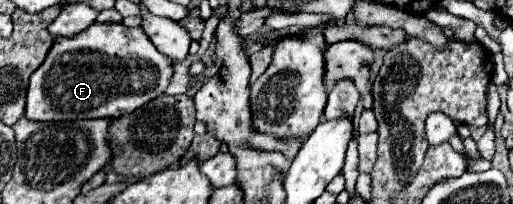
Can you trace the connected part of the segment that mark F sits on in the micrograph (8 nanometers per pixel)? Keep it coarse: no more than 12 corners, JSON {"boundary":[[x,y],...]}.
{"boundary":[[142,28],[56,36],[24,116],[126,116],[174,62]]}

